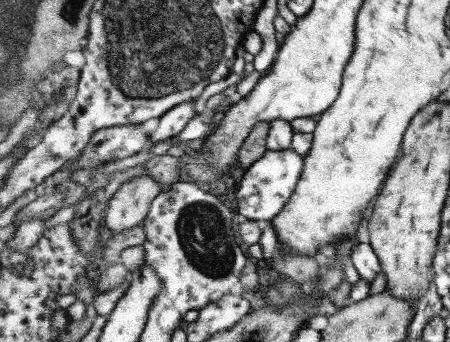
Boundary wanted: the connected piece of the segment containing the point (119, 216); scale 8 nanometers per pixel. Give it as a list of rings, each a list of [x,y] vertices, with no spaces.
[[[149,174],[126,183],[110,201],[105,221],[109,229],[116,234],[142,226],[163,189]]]

